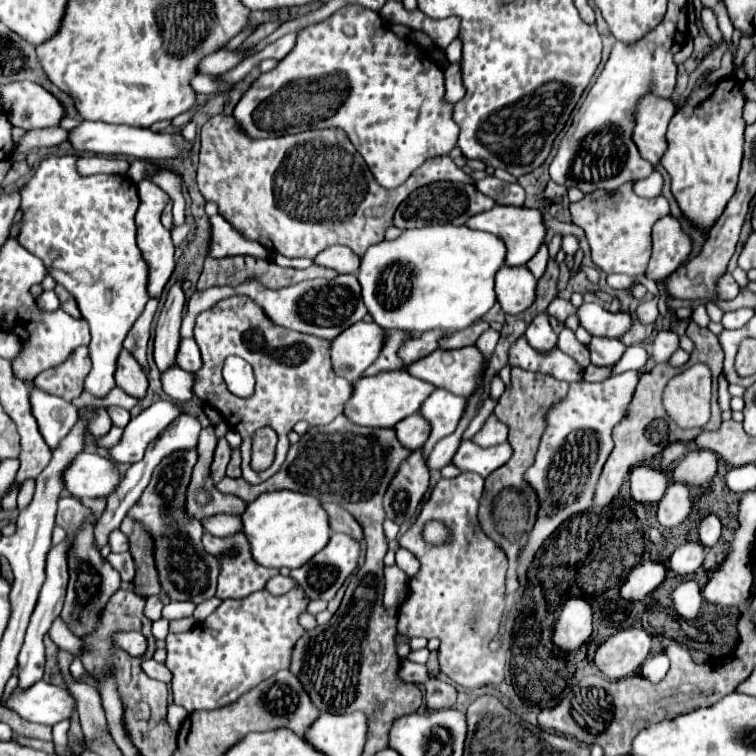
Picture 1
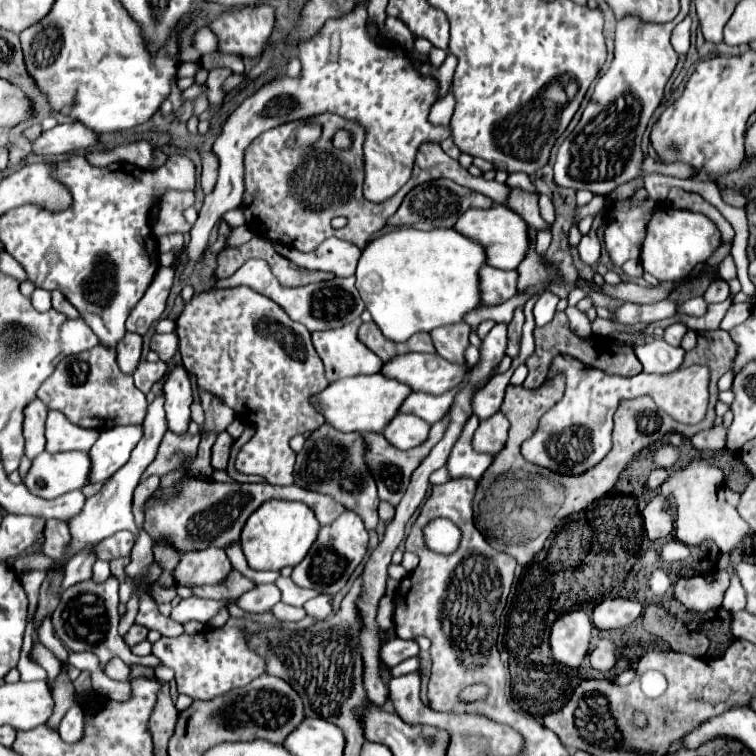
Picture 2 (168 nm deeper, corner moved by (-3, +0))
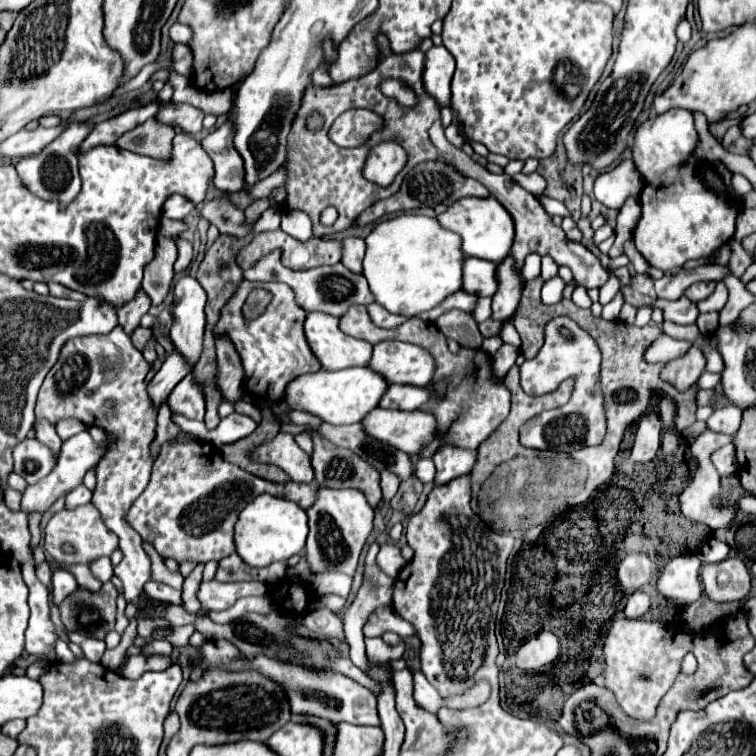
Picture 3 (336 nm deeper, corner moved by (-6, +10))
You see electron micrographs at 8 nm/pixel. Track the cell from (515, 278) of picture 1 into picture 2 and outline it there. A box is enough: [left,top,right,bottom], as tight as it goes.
[479,266,517,306]

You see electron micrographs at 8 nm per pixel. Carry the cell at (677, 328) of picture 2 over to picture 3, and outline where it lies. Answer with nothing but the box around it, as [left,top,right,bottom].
[651,296,698,324]

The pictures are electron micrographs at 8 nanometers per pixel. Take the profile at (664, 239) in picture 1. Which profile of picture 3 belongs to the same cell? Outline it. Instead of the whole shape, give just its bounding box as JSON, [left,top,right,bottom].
[632,108,740,272]

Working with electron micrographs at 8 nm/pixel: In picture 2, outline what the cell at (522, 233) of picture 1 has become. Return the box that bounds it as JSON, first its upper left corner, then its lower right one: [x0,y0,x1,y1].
[455,204,531,270]

